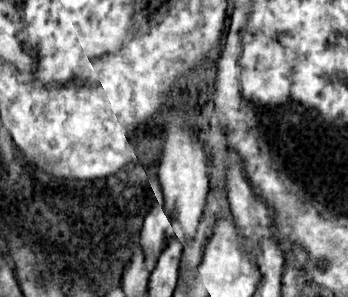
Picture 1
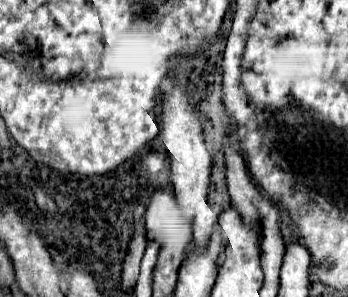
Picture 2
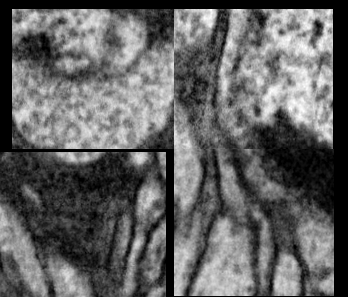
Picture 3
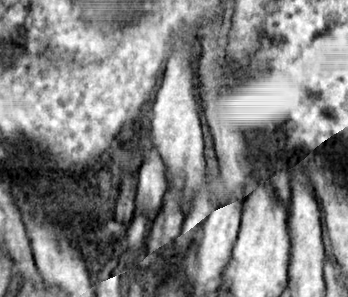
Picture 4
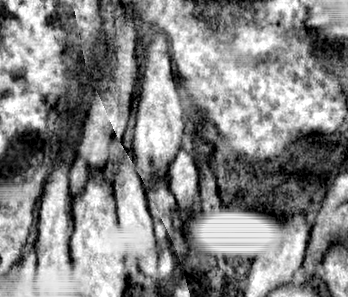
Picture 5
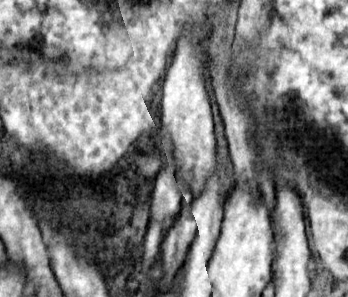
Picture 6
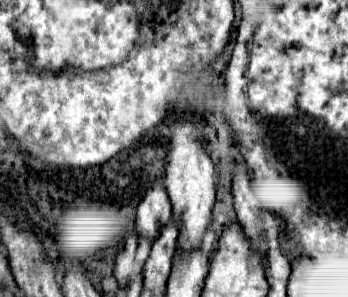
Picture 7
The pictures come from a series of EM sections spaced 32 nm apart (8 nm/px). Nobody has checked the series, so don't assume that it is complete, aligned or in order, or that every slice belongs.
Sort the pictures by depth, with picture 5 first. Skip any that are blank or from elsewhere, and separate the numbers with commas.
5, 4, 6, 3, 2, 7, 1

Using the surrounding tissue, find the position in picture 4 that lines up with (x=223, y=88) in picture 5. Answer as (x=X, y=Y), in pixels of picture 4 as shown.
(x=114, y=85)

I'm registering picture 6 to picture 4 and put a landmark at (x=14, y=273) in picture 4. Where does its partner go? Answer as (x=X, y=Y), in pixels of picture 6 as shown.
(x=30, y=278)

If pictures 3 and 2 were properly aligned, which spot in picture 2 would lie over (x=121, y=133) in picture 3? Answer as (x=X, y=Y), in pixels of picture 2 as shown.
(x=115, y=134)

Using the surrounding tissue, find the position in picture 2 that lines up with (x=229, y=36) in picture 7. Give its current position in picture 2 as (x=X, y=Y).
(x=223, y=26)

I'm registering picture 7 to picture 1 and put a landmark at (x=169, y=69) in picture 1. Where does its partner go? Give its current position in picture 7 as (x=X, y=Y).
(x=176, y=80)

